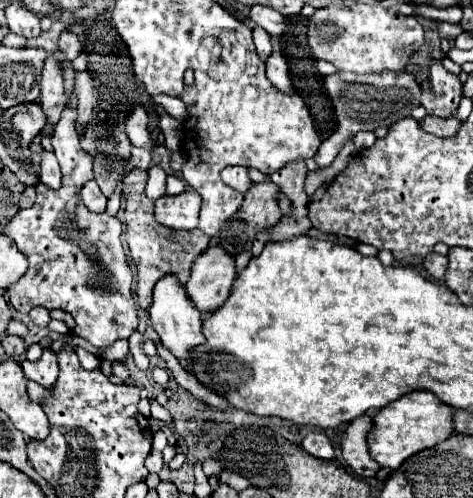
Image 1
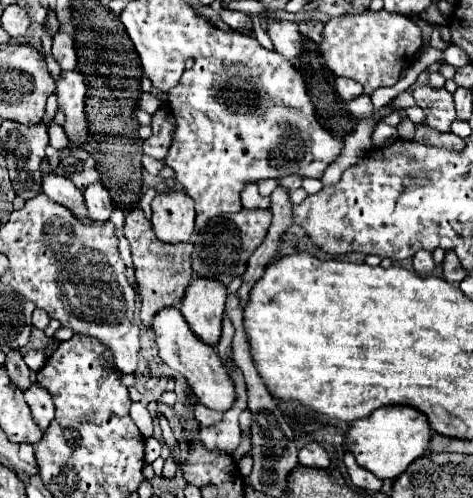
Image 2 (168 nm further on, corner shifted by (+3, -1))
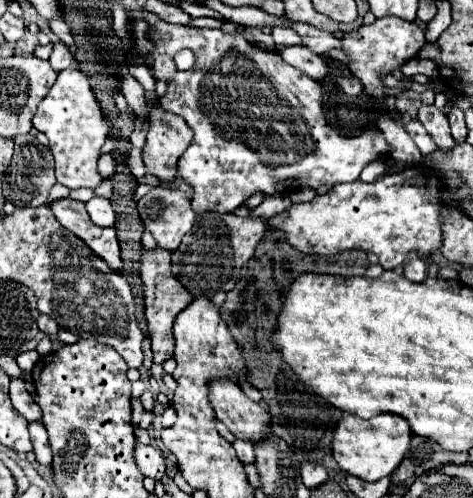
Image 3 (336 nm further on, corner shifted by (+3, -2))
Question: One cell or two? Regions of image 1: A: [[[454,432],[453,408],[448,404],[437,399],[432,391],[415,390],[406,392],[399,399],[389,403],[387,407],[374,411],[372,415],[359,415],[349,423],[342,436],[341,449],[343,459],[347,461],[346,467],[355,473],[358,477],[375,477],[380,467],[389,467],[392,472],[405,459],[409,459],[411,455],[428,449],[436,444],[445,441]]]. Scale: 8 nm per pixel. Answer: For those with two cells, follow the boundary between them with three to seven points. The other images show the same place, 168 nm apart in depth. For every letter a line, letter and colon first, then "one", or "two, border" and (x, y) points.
A: two, border (372, 415), (372, 426), (366, 440), (367, 447), (369, 454), (381, 465)

